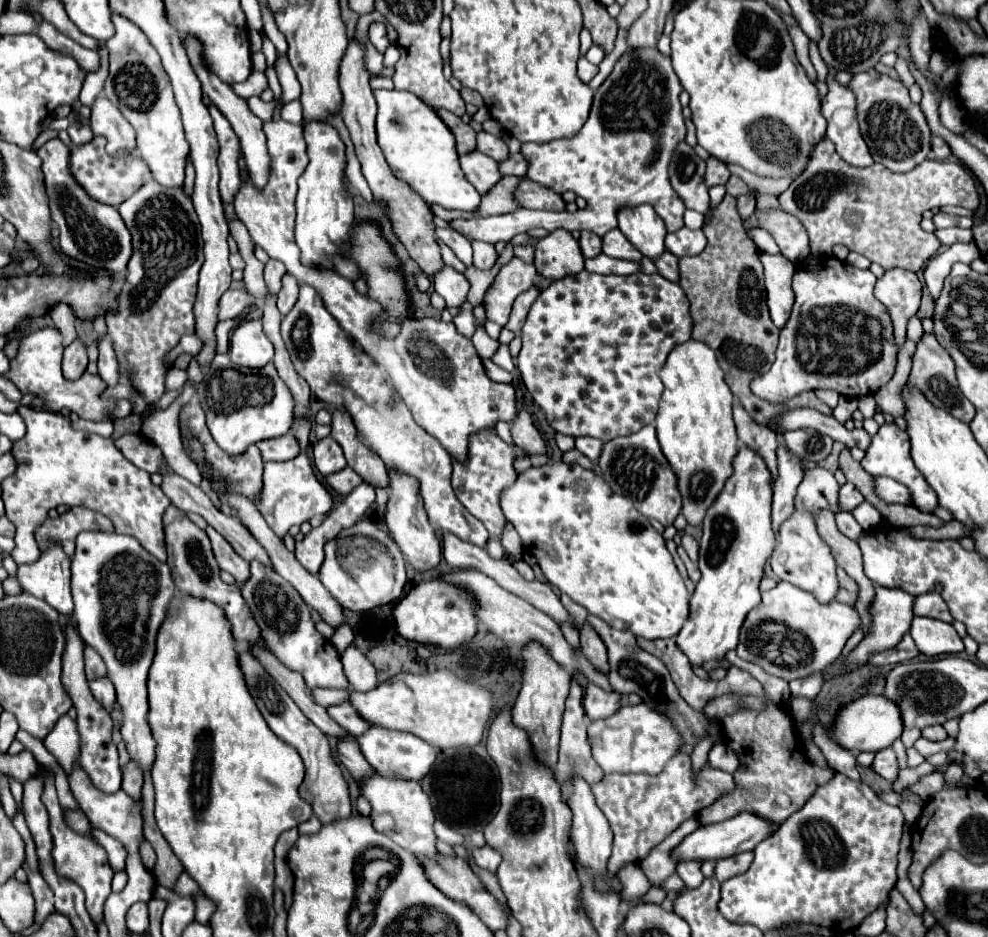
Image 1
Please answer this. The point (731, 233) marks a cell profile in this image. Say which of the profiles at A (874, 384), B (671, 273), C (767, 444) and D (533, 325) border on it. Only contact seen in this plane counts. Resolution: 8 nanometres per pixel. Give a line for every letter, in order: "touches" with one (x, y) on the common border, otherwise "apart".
A: touches (769, 400)
B: touches (678, 269)
C: touches (750, 414)
D: touches (689, 308)

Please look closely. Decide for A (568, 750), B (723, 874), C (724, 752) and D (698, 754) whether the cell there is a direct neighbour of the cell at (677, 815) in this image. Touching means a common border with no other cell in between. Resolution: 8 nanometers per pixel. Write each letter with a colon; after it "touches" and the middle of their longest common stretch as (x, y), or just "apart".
A: touches (597, 780)
B: apart
C: touches (719, 768)
D: touches (692, 766)

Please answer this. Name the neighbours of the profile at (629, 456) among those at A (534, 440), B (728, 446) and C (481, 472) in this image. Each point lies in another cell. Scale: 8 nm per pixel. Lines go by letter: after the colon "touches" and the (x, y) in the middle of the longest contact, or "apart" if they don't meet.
A: apart
B: touches (669, 465)
C: apart

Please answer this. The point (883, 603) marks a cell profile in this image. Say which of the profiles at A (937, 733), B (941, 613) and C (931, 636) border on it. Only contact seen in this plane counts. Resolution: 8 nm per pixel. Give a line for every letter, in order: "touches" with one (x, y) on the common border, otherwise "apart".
A: apart
B: touches (913, 606)
C: touches (911, 623)

